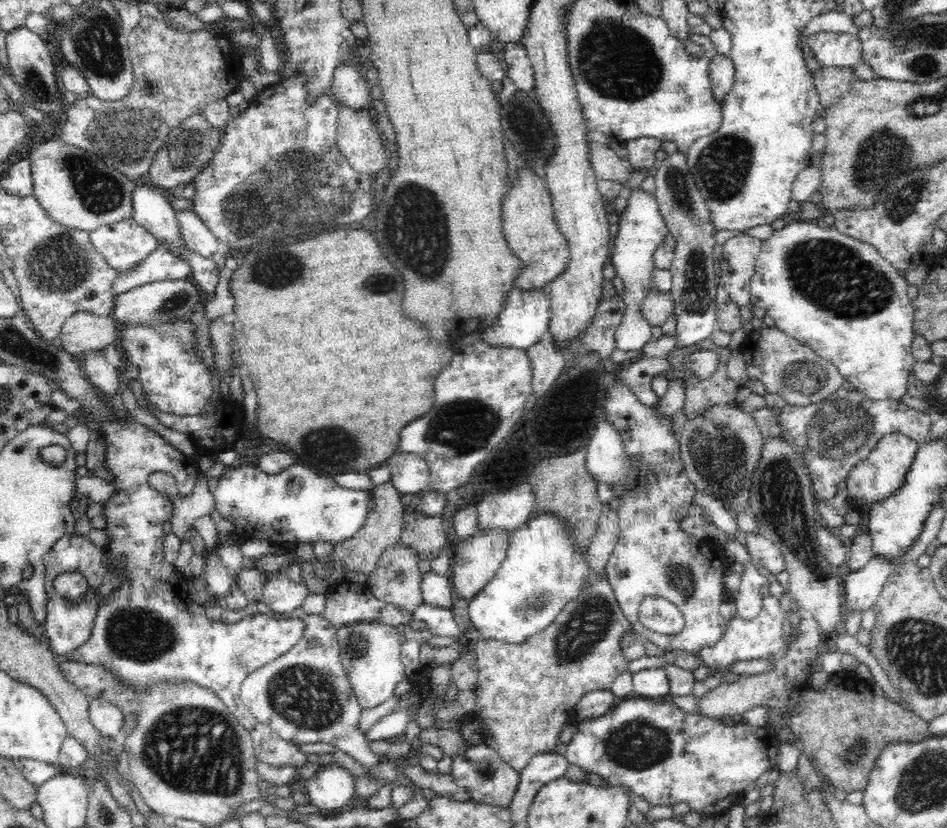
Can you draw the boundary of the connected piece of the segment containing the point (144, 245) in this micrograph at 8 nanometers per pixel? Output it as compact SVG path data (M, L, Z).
M133 218L90 230L89 237L96 250L117 272L134 268L152 250L161 247L158 238Z

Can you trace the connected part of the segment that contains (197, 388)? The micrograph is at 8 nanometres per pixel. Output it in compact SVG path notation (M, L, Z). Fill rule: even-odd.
M176 318L174 321L165 322L163 325L134 325L131 329L121 330L120 344L124 348L124 359L129 360L139 368L139 377L134 383L141 399L147 399L151 406L155 406L167 416L195 417L202 412L202 408L210 402L214 392L214 382L208 366L202 362L196 353L188 353L188 346L198 346L196 338L196 325L188 319Z

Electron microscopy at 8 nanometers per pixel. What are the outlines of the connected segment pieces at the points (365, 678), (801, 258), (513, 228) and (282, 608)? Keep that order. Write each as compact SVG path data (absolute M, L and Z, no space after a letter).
M362 622L337 630L339 659L352 685L353 696L362 708L376 708L393 696L394 688L405 678L404 663L400 660L400 637L398 628Z
M799 220L775 230L768 239L761 241L761 251L756 261L755 273L749 283L749 293L751 294L750 305L766 310L767 315L775 320L774 327L795 338L800 344L809 346L820 358L834 364L839 373L846 378L853 388L863 392L872 400L890 399L898 401L904 394L907 394L908 376L910 376L912 365L916 362L912 350L913 338L916 334L913 329L915 310L907 294L908 286L909 284L902 272L896 270L876 250L876 247L870 246L867 242L862 242L858 238L840 234L834 226L822 228L815 221Z
M520 166L516 172L516 180L510 182L507 196L503 198L503 237L507 239L512 252L522 260L523 272L516 277L515 287L521 290L540 290L563 272L569 260L569 244L560 232L554 220L553 202L547 181L543 174L534 173L530 167Z
M284 569L275 571L263 584L261 601L265 602L273 615L283 617L294 609L301 608L304 598L308 596L303 582L294 582L286 575Z

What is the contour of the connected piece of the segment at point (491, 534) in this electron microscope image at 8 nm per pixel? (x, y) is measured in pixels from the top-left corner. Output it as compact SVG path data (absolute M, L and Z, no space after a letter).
M488 530L463 539L450 576L457 596L468 601L472 600L499 571L506 559L508 548L510 548L510 534L504 530Z

